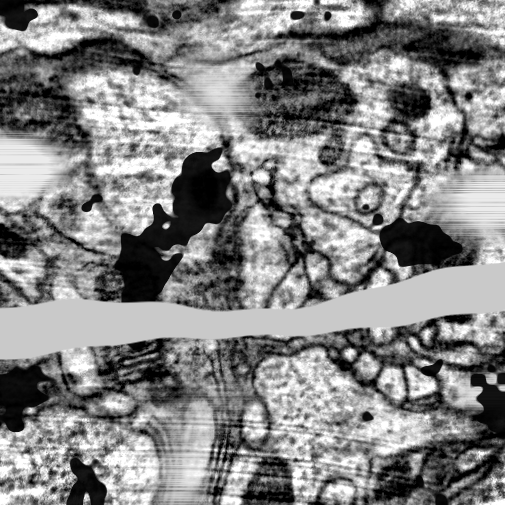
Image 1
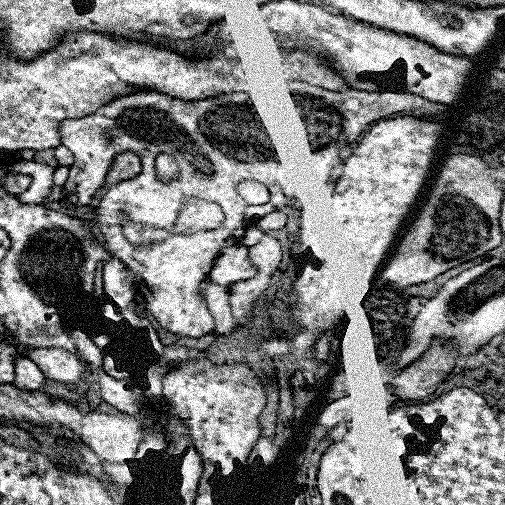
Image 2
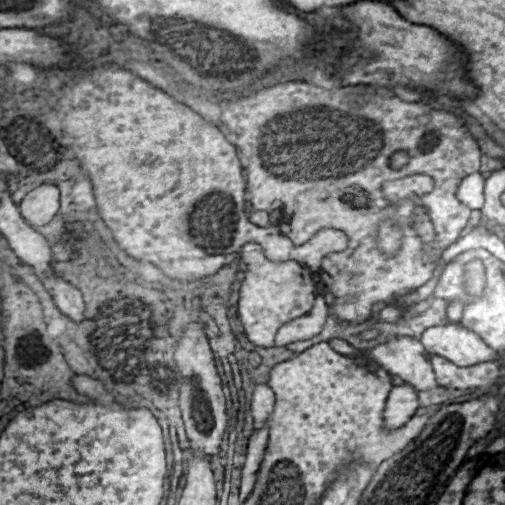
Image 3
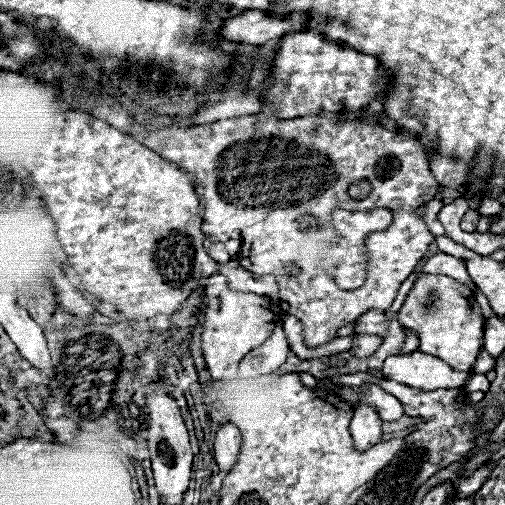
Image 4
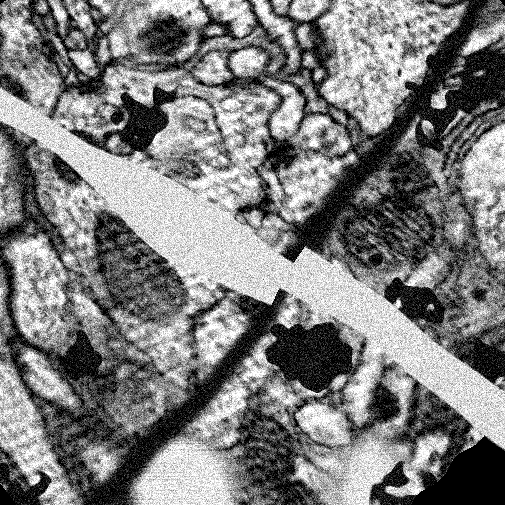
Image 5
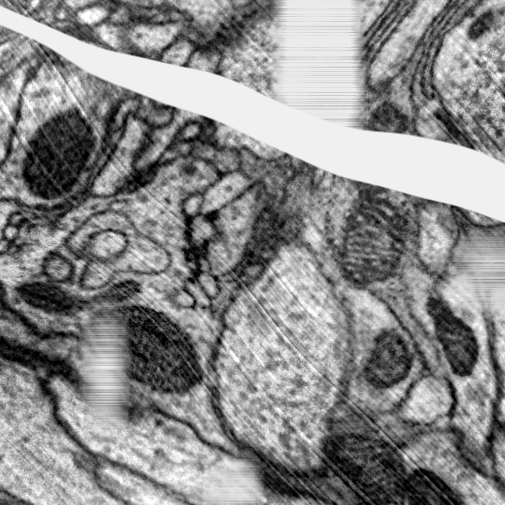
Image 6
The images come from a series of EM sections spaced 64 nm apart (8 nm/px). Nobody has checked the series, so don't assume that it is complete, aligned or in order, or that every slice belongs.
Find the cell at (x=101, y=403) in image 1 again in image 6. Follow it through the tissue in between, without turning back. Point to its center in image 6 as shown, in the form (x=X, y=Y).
(x=432, y=129)

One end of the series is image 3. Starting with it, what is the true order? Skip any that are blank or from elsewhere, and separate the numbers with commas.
3, 4, 5, 1, 6, 2

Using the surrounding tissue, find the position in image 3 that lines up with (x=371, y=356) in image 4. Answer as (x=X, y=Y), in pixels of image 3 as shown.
(x=411, y=328)

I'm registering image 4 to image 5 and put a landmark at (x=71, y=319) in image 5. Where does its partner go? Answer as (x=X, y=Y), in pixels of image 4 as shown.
(x=269, y=85)

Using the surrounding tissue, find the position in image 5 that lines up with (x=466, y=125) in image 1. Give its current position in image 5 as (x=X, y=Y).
(x=60, y=88)

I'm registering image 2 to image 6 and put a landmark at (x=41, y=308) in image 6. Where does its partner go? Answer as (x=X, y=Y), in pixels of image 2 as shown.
(x=141, y=107)

